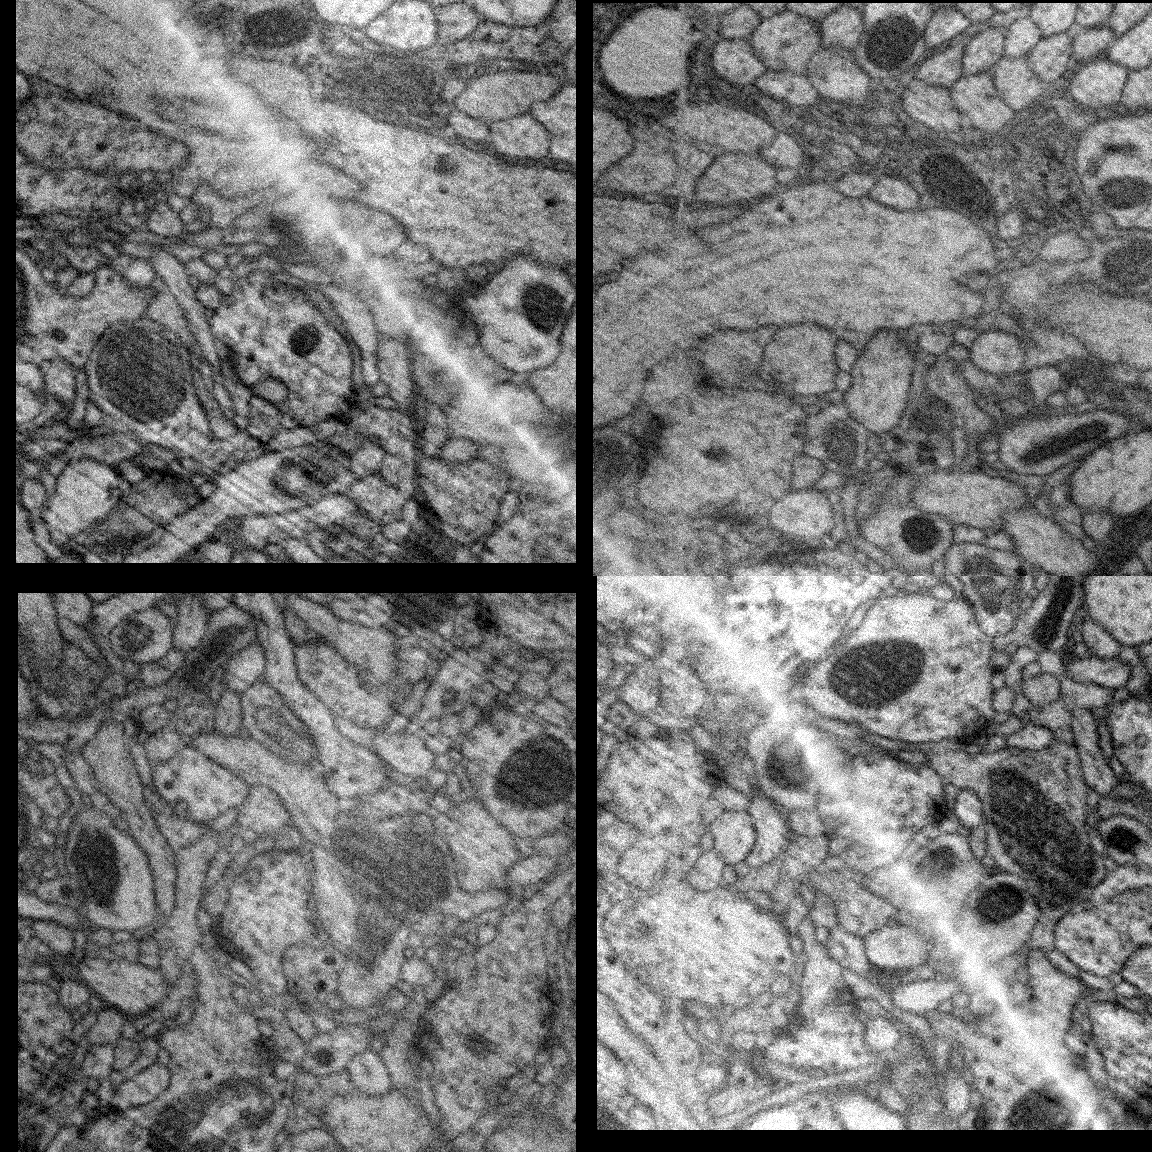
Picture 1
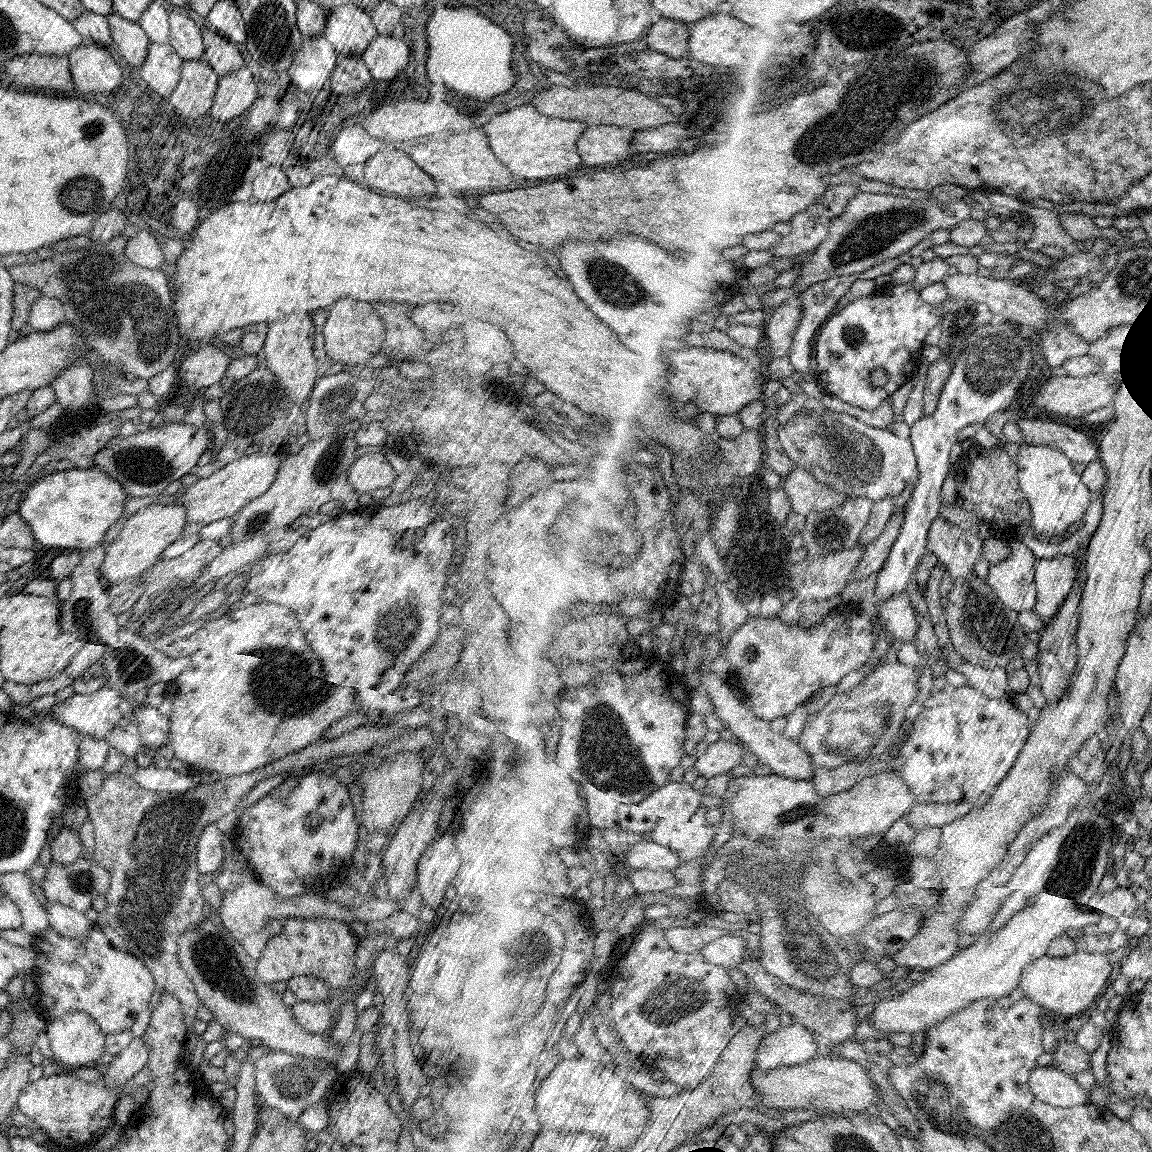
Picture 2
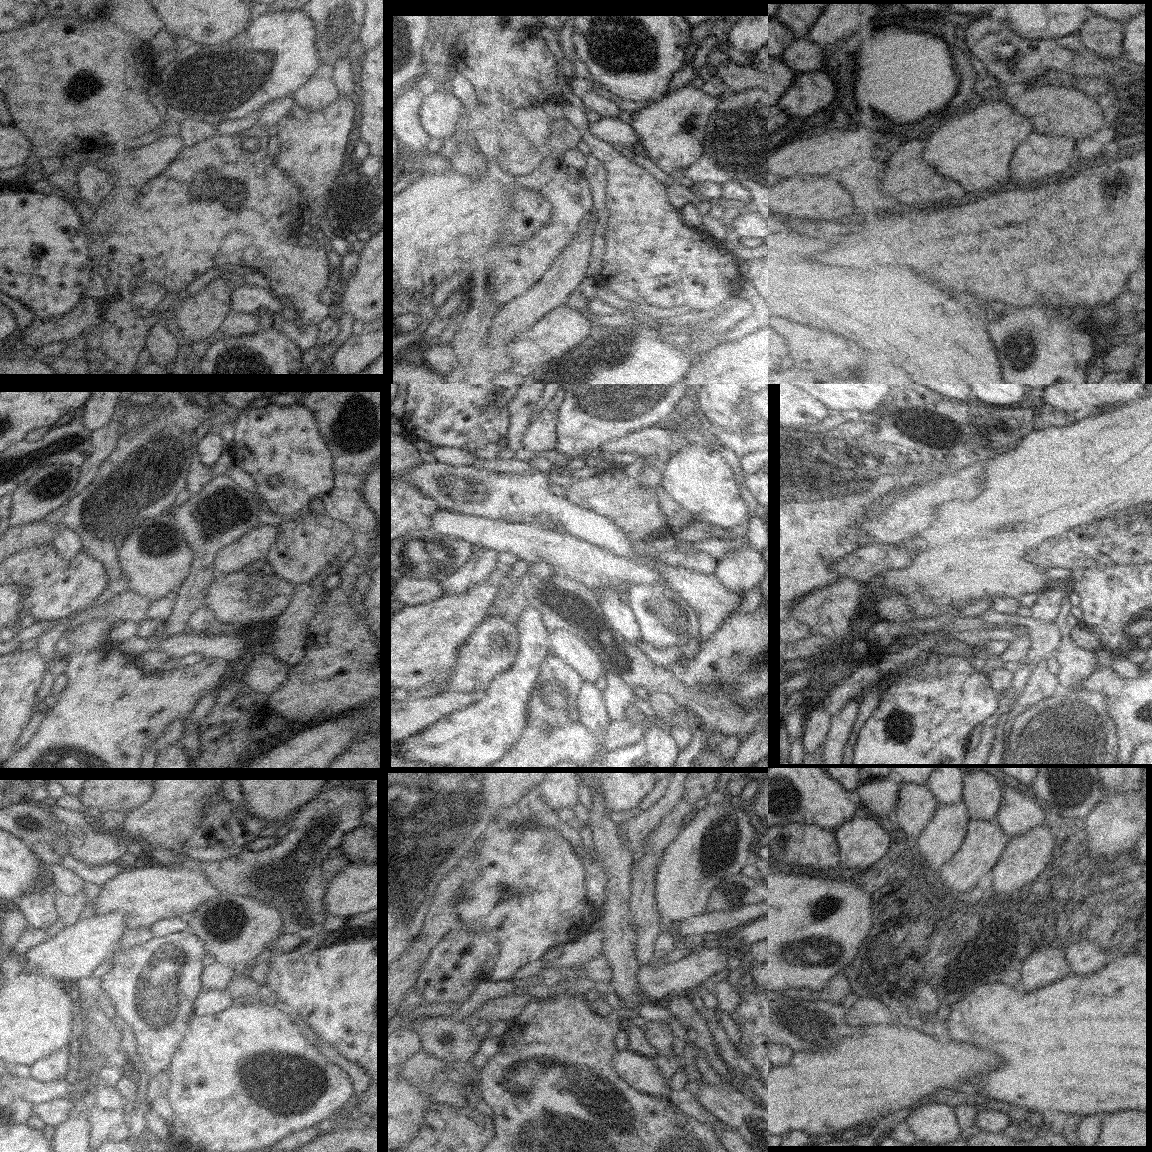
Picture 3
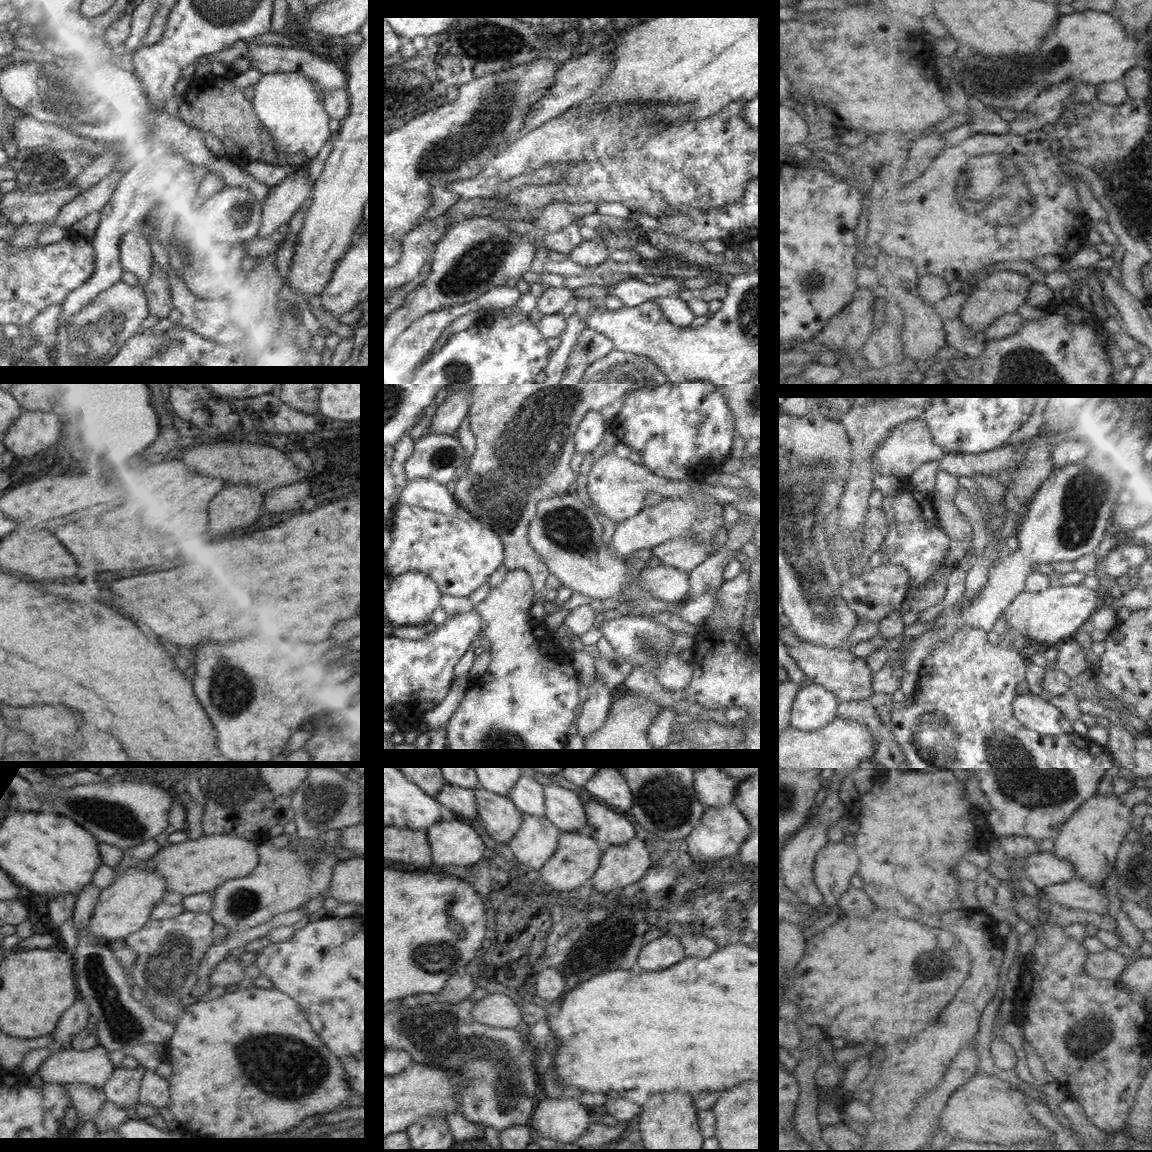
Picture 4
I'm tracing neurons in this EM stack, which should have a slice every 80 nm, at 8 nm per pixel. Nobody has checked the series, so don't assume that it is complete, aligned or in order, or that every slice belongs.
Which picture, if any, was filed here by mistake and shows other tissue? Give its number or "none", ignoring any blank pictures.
none

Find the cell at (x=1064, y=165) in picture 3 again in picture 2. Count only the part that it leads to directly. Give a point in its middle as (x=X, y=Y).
(x=605, y=144)

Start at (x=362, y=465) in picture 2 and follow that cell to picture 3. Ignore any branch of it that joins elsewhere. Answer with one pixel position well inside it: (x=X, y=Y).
(x=356, y=891)

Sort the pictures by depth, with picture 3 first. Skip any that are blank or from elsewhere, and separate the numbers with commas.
3, 1, 4, 2

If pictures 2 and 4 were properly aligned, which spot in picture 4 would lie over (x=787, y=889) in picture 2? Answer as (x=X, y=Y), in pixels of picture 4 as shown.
(x=805, y=535)

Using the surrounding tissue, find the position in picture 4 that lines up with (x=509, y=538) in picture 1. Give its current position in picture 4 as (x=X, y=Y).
(x=1054, y=183)

